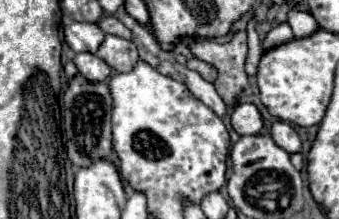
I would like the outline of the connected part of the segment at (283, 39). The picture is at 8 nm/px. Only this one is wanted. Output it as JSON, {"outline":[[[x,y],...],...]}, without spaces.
{"outline":[[[280,23],[280,25],[270,29],[266,39],[262,41],[262,47],[264,47],[264,51],[270,51],[270,47],[278,47],[282,43],[288,43],[290,39],[294,39],[294,33],[292,33],[290,25],[288,23]]]}

